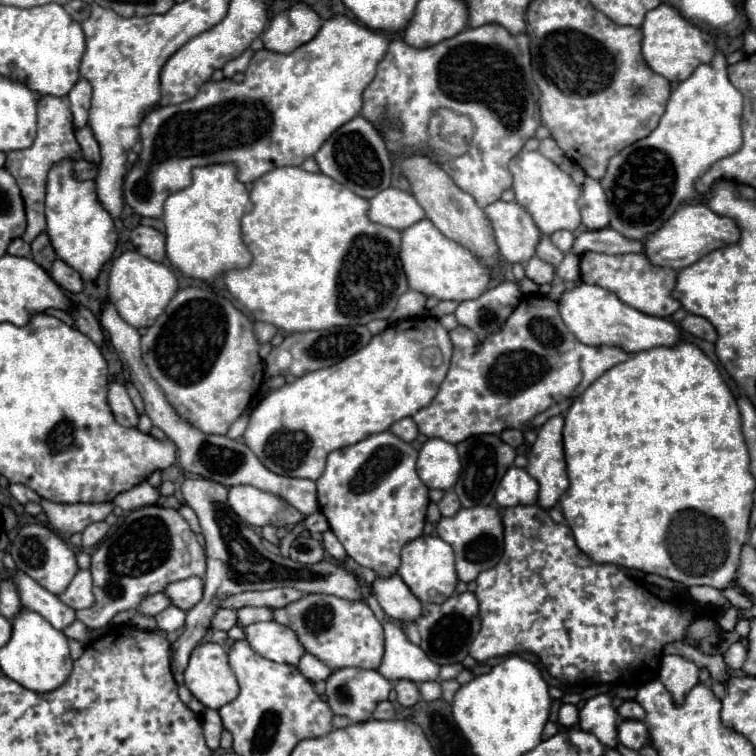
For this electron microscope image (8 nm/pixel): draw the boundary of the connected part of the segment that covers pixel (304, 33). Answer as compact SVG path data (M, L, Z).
M296 4L290 10L274 16L262 34L264 48L278 54L288 54L300 44L306 44L320 30L322 20L308 4Z

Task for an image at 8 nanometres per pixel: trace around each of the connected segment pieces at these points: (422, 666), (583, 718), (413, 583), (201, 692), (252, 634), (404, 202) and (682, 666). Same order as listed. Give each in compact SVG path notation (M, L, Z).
M368 594L368 606L376 614L376 618L384 626L384 658L378 668L378 672L388 680L412 680L412 682L426 682L426 680L438 680L438 664L432 664L428 656L424 656L422 648L412 644L404 632L386 622L386 614L376 602L376 596Z
M598 694L580 708L578 726L592 732L602 744L614 748L618 744L618 714L612 708L612 698L608 694Z
M418 536L418 538L410 540L402 548L402 564L398 568L398 574L420 602L442 604L444 600L448 600L448 596L452 596L456 582L458 582L452 546L444 540L440 540L438 536Z
M214 642L198 644L192 650L188 668L184 670L184 684L206 708L214 710L218 710L220 704L234 700L240 690L236 676L228 666L228 654Z
M274 620L256 622L250 626L244 626L242 630L250 648L268 660L296 666L300 656L304 654L304 648L300 648L296 634L290 628L276 624Z
M386 188L368 200L368 218L376 224L404 230L424 218L422 206L410 192L398 188Z
M676 654L662 656L658 678L674 696L674 702L682 704L684 696L698 684L698 666Z

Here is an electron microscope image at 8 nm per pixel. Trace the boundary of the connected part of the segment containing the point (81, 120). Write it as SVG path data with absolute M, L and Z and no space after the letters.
M80 78L74 88L68 92L70 108L74 114L74 130L80 130L88 124L88 110L90 110L90 98L92 98L92 86L88 80Z

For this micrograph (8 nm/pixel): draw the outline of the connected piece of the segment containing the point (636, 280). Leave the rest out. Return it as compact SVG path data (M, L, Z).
M586 252L580 256L580 272L582 280L588 284L596 284L600 288L606 288L614 292L624 304L660 318L670 318L678 308L680 302L672 298L672 288L676 284L676 272L672 268L660 268L648 264L648 258L644 254L598 254L598 252Z

